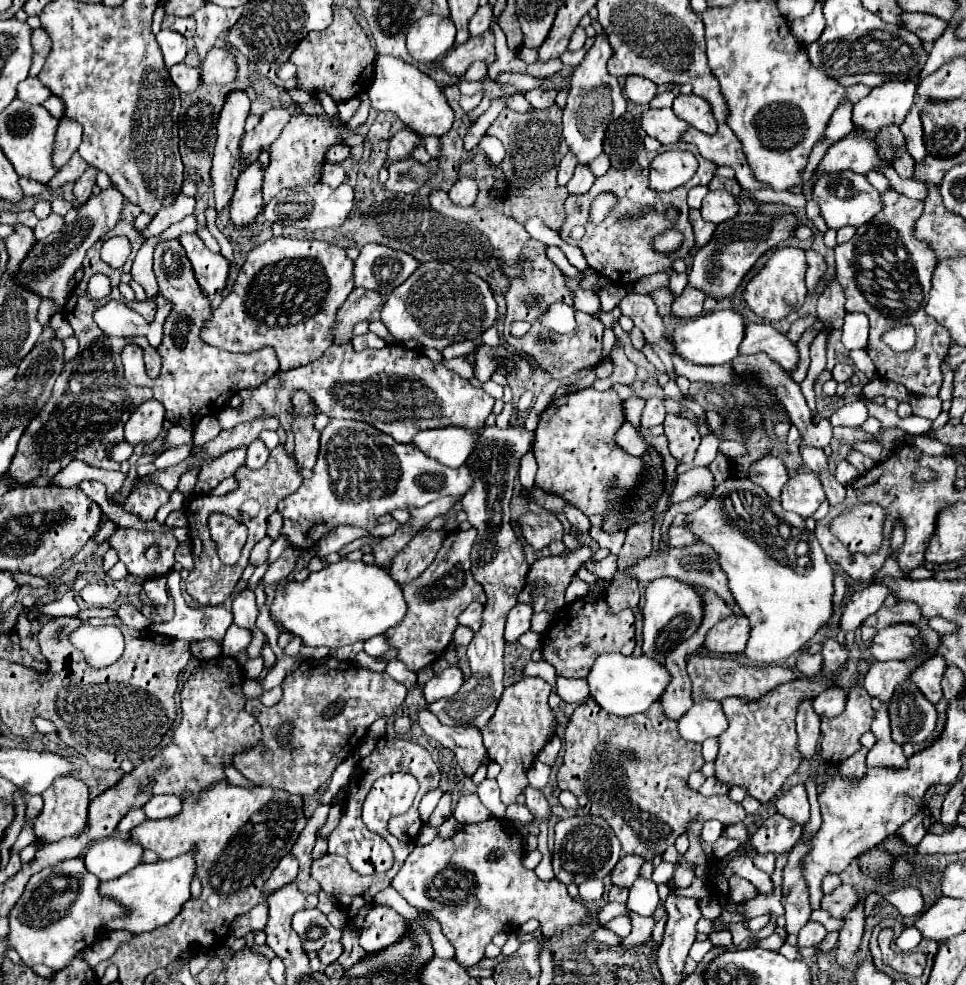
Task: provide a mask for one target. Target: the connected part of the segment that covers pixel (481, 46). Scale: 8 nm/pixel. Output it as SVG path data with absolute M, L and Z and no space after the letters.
M485 32L479 38L469 38L465 44L457 44L439 64L451 76L463 76L467 68L477 60L487 60L489 64L495 60L493 52L493 34Z

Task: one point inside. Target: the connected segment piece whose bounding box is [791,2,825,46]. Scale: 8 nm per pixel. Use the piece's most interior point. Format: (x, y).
(808, 29)

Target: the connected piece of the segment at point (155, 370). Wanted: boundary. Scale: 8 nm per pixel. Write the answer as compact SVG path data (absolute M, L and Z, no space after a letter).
M137 340L135 344L143 346L143 350L145 350L145 366L147 366L149 376L157 378L157 376L159 376L159 372L161 372L161 356L157 354L157 350L155 350L153 346L149 346L149 342L147 342L147 340Z

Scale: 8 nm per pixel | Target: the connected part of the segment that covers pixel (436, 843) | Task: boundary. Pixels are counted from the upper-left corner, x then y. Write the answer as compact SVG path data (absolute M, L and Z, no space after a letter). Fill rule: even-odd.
M489 820L473 826L463 826L455 836L451 838L435 838L433 842L425 846L417 846L405 860L399 874L393 878L393 888L419 912L425 912L433 916L441 928L447 940L455 948L455 960L463 966L475 966L485 952L485 946L491 942L491 938L499 932L515 932L521 924L525 924L531 918L537 918L541 922L543 936L551 938L559 932L563 932L569 926L587 926L595 920L591 910L583 906L579 900L571 898L565 884L559 880L543 882L535 876L533 870L523 868L521 864L523 854L523 836L519 830L489 830ZM449 866L469 870L469 872L451 872L451 876L443 876L443 870L449 872Z

